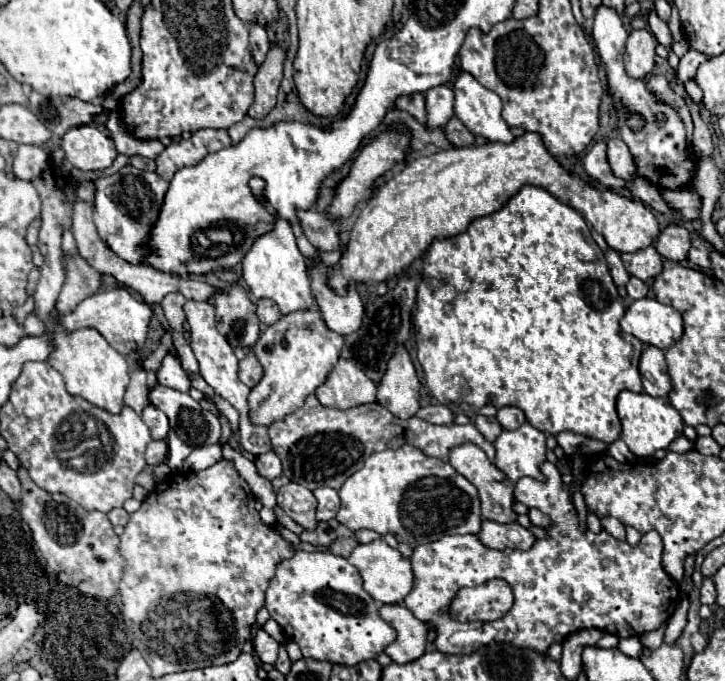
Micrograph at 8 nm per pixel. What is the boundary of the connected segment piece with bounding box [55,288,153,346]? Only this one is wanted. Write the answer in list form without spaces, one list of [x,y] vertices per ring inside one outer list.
[[[113,288],[113,290],[105,290],[105,292],[99,292],[99,294],[87,296],[83,302],[77,304],[75,310],[59,316],[55,322],[61,324],[69,334],[83,330],[83,328],[95,328],[111,346],[115,346],[115,336],[121,338],[123,342],[131,340],[137,346],[143,346],[145,338],[147,338],[151,316],[153,316],[153,312],[147,304],[133,300],[131,294],[123,288]]]

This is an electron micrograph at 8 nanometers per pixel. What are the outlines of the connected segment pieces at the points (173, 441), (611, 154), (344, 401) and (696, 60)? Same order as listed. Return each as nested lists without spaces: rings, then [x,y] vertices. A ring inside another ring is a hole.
[[[155,384],[149,390],[149,402],[153,406],[157,406],[159,410],[163,410],[169,418],[171,430],[167,436],[167,446],[169,446],[169,456],[167,456],[167,464],[173,472],[181,472],[183,460],[199,446],[207,446],[207,444],[215,444],[221,440],[221,424],[217,420],[217,416],[213,412],[209,412],[207,408],[203,408],[197,400],[193,400],[189,394],[177,392],[173,388]]]
[[[621,138],[607,140],[607,160],[613,170],[613,176],[623,178],[623,180],[635,178],[635,164],[631,162],[629,148]]]
[[[339,358],[327,382],[315,390],[317,400],[327,408],[349,410],[375,402],[377,386],[353,362]]]
[[[689,50],[689,52],[681,58],[681,62],[679,62],[679,70],[675,72],[677,80],[679,80],[681,84],[685,84],[689,78],[695,76],[697,68],[699,68],[705,60],[709,60],[709,56],[701,54],[701,52],[697,52],[697,50]]]

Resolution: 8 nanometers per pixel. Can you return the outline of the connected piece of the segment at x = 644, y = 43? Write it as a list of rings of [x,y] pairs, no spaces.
[[[631,30],[627,38],[625,70],[631,78],[645,78],[655,66],[655,36],[645,30]]]

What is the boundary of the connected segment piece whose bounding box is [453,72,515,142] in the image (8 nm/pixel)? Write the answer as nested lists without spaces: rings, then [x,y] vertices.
[[[459,72],[453,84],[455,116],[477,136],[489,142],[513,142],[511,128],[501,118],[501,100],[471,74]]]

